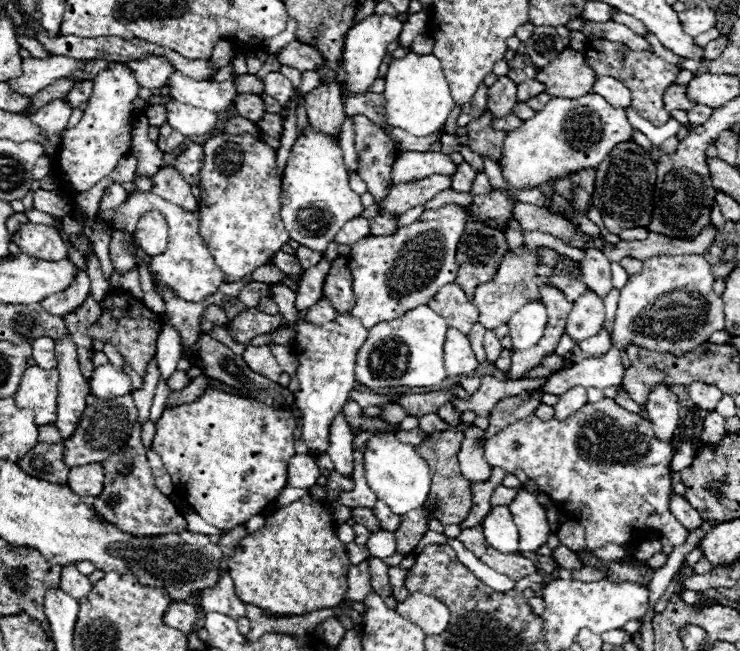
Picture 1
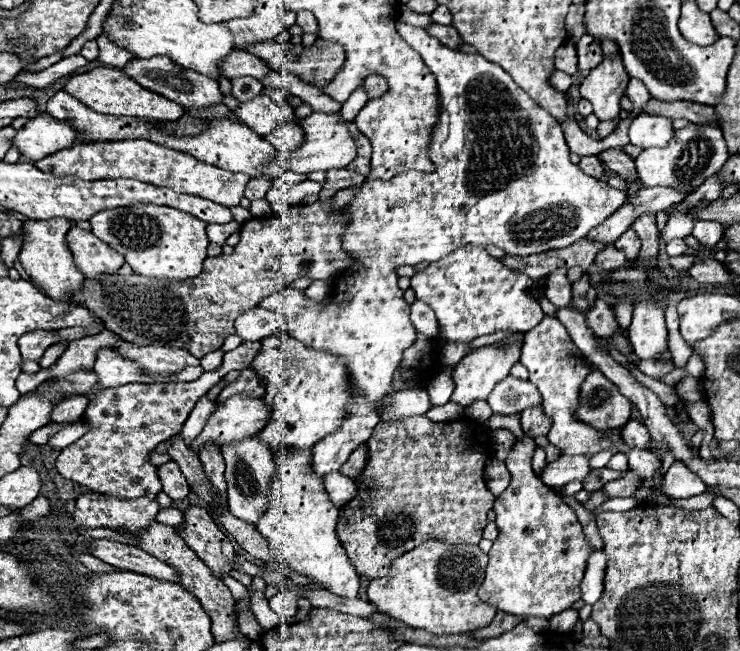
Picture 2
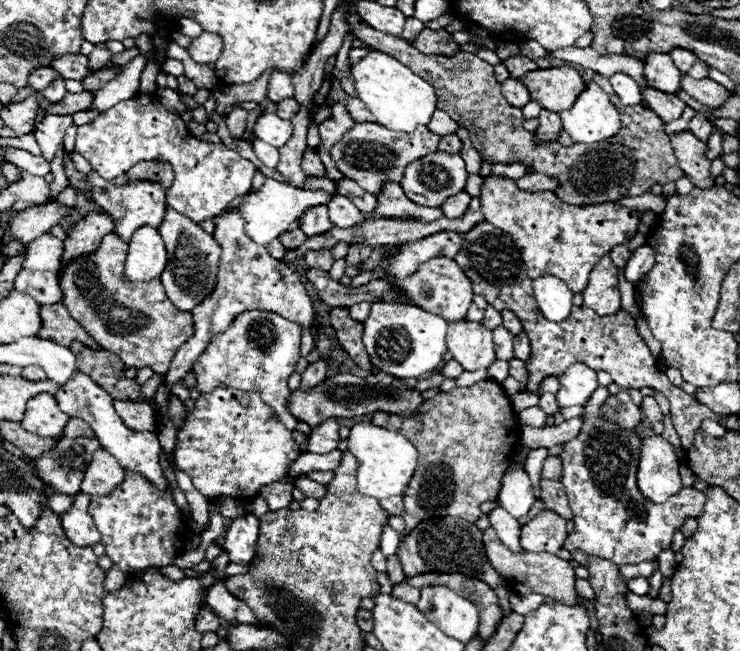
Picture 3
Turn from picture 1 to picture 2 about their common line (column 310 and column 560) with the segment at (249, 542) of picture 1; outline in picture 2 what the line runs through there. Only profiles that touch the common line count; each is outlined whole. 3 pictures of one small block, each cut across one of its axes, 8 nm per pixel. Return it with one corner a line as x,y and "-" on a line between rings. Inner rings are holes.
524,436
516,442
514,450
508,456
508,470
512,474
512,484
496,498
494,512
496,512
496,526
500,530
498,538
494,540
492,550
488,552
488,568
484,584
480,586
478,594
484,602
516,616
540,616
550,618
562,610
568,610
576,600
580,600
580,582
586,570
586,560
592,554
592,548
582,536
582,526
574,514
574,510
562,502
562,498
548,488
534,472
532,472
532,456
534,456
534,440

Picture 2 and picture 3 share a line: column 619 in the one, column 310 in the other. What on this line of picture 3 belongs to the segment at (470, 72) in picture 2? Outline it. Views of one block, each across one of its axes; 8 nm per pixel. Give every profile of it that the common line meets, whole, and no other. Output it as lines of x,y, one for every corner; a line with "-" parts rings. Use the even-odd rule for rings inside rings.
266,178
262,190
260,192
252,192
250,190
244,196
244,202
238,208
240,208
240,212
244,216
244,222
246,222
246,234
254,242
260,242
260,244
266,246
270,240
274,240
280,234
284,234
292,222
298,222
308,208
322,206
322,204
326,206
332,198
334,196
332,194
326,194
324,190
300,190
300,188
288,186
284,182

